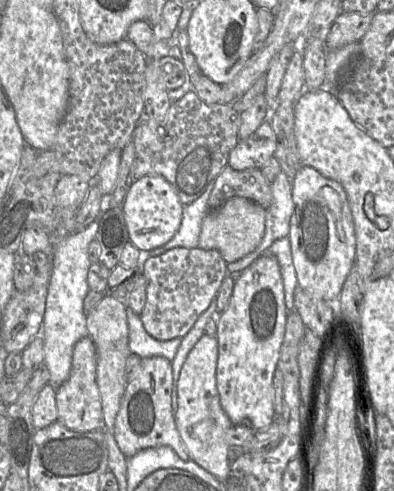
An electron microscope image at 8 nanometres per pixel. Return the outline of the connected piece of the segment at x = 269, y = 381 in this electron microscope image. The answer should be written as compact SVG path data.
M262 254L236 277L227 308L216 316L216 385L220 404L233 426L250 425L258 431L276 418L273 376L280 358L287 316L278 261L271 254Z

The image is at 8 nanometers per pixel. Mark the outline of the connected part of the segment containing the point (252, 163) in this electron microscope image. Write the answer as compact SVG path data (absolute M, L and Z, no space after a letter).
M266 119L248 138L239 140L229 154L228 165L235 170L261 170L274 156L275 140L270 121Z

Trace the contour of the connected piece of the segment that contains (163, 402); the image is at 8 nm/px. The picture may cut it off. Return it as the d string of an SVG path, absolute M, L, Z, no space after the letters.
M162 356L142 359L137 375L126 384L113 429L114 438L126 458L144 449L169 446L182 460L190 460L172 411L172 386L173 370L170 360Z

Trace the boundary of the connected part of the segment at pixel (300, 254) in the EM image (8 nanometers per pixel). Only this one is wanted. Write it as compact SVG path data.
M303 165L291 182L295 210L288 238L298 285L312 298L337 301L355 264L356 236L347 194L337 181Z

